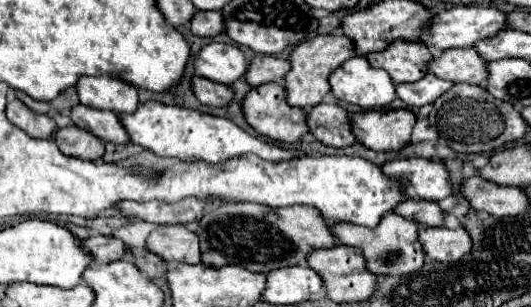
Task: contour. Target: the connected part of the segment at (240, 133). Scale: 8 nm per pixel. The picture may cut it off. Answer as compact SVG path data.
M145 101L137 107L135 113L119 115L119 121L123 123L131 143L141 145L143 149L149 149L159 157L171 157L171 159L189 161L189 163L205 161L209 165L219 165L227 159L241 157L247 153L253 153L261 159L279 163L279 161L291 161L291 159L305 155L301 151L289 151L279 145L261 141L225 117L207 115L197 109L187 109L187 107L179 107L179 105L165 105L159 101Z

